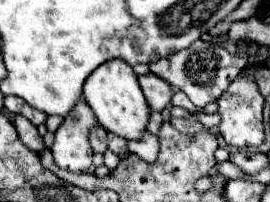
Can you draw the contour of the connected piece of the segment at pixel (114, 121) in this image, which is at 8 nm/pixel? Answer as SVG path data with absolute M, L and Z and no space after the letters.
M114 59L114 61L100 65L84 83L84 99L94 111L98 123L108 133L114 133L124 139L134 139L134 141L142 139L142 133L146 131L146 125L150 119L150 107L138 85L136 73L126 61Z

